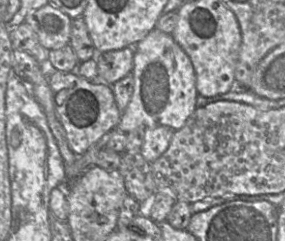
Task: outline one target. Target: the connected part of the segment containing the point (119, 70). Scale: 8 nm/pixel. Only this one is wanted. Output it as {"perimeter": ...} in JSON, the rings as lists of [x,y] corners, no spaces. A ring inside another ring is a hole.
{"perimeter":[[[131,48],[97,53],[96,63],[99,80],[113,86],[133,71],[133,58],[134,50]]]}

